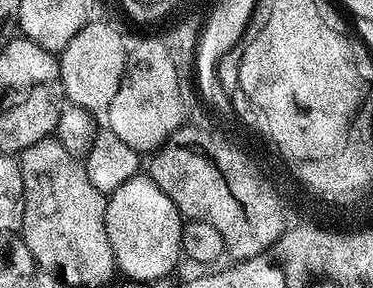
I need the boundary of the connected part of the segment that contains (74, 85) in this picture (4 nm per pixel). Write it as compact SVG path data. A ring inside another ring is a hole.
M86 25L60 52L61 84L68 102L94 113L108 112L121 72L122 49L117 35L107 27Z

